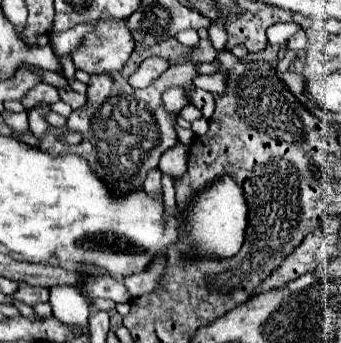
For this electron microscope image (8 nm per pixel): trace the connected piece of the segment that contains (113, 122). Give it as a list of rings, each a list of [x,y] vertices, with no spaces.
[[[164,39],[152,47],[140,45],[132,51],[132,59],[128,59],[128,63],[120,71],[114,71],[108,75],[90,75],[88,91],[86,91],[86,105],[78,111],[72,111],[64,125],[64,131],[68,131],[68,129],[80,131],[84,135],[84,141],[80,145],[72,145],[72,147],[64,145],[56,139],[56,135],[60,135],[64,131],[50,127],[42,139],[40,149],[48,151],[52,155],[64,155],[64,153],[82,155],[88,161],[88,165],[100,175],[100,179],[104,179],[104,183],[114,193],[124,193],[124,191],[132,191],[132,189],[140,187],[146,179],[148,169],[158,167],[160,155],[178,143],[174,121],[164,111],[160,95],[170,85],[180,85],[190,93],[194,89],[192,79],[196,77],[196,63],[188,61],[184,65],[170,67],[154,83],[150,83],[144,89],[132,89],[128,85],[128,77],[150,55],[162,55],[166,59],[174,61],[174,59],[180,59],[180,55],[184,51],[190,51],[190,47],[180,45],[176,39]]]

